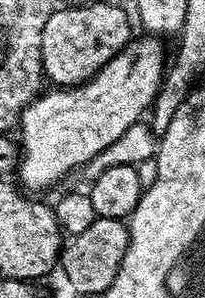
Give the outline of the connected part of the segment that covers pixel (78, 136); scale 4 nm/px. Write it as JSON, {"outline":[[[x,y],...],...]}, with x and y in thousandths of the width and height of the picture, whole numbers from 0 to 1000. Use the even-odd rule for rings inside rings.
{"outline":[[[771,124],[639,128],[507,232],[385,292],[283,292],[190,315],[107,369],[98,403],[98,544],[83,611],[132,644],[205,648],[220,628],[283,614],[337,574],[371,577],[546,487],[605,433],[678,409],[746,362],[751,329],[790,295],[790,255],[820,221],[820,185]]]}

